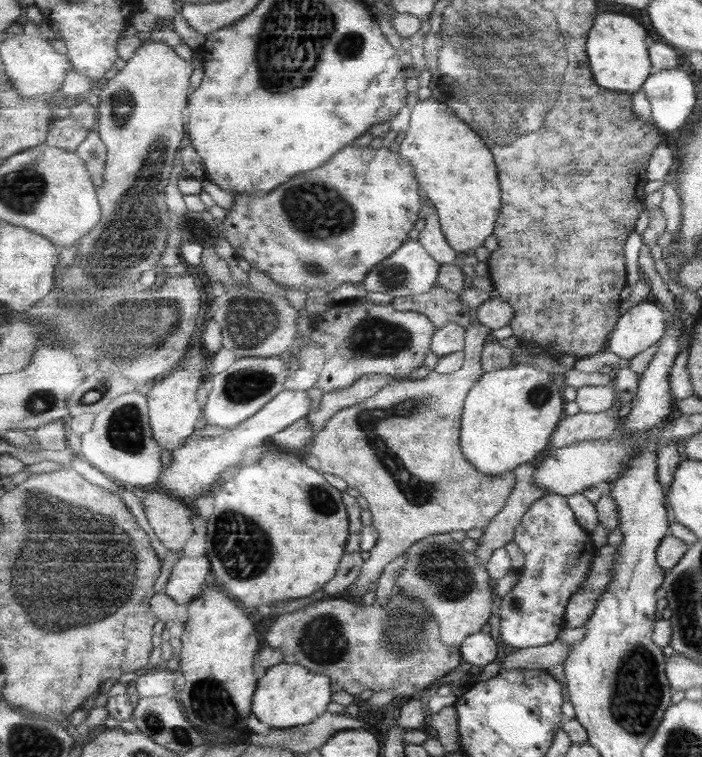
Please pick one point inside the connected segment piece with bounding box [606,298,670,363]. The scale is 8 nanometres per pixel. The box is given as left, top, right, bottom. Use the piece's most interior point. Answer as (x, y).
(644, 325)

